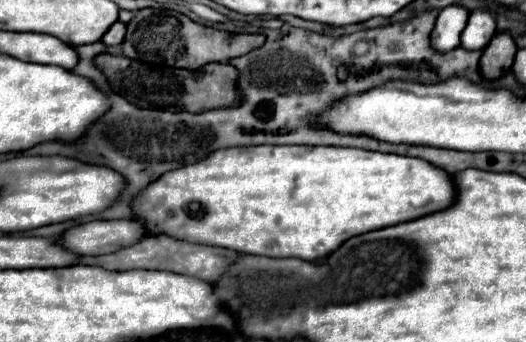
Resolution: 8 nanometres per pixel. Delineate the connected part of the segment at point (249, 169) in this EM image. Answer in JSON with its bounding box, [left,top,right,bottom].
[135,146,455,262]

